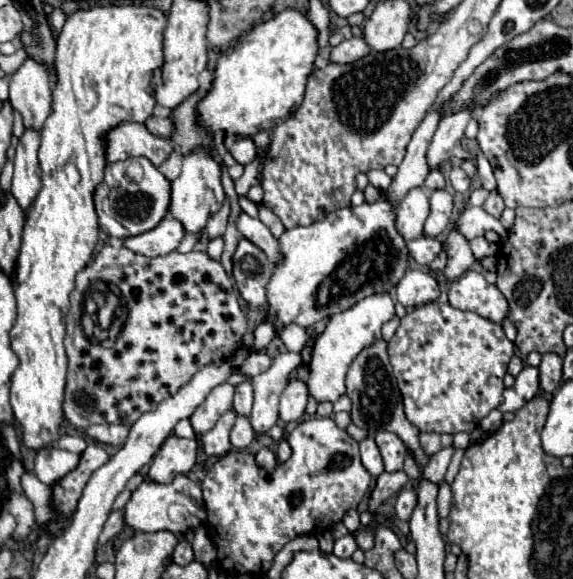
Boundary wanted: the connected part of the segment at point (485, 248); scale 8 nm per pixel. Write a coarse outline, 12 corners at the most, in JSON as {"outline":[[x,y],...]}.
{"outline":[[483,236],[471,240],[475,258],[497,254],[497,244]]}

